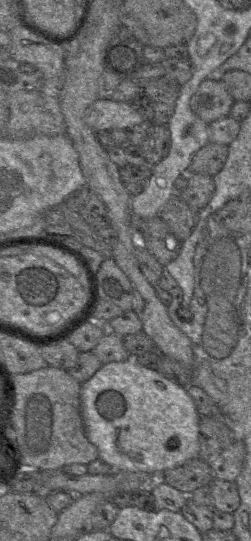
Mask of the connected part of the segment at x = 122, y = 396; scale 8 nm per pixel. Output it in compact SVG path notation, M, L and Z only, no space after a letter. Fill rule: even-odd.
M133 358L103 364L80 389L80 410L88 440L98 450L98 458L115 471L162 474L164 471L199 458L201 416L185 386L180 386L157 370L146 368Z

